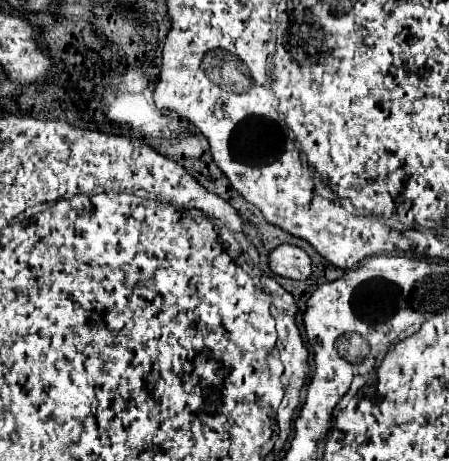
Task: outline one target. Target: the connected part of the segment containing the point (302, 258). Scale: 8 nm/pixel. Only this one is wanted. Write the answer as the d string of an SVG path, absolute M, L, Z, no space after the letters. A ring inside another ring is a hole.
M277 245L269 253L269 267L275 275L287 277L287 279L307 279L311 275L311 259L307 253L297 245Z

